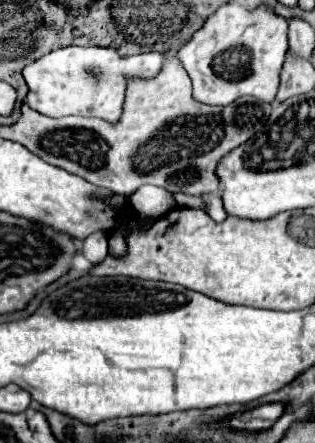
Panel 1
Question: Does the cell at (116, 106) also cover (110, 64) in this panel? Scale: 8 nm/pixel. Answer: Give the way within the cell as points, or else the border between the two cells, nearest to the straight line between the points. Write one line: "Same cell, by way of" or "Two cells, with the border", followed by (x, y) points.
Same cell, by way of (108, 86)

